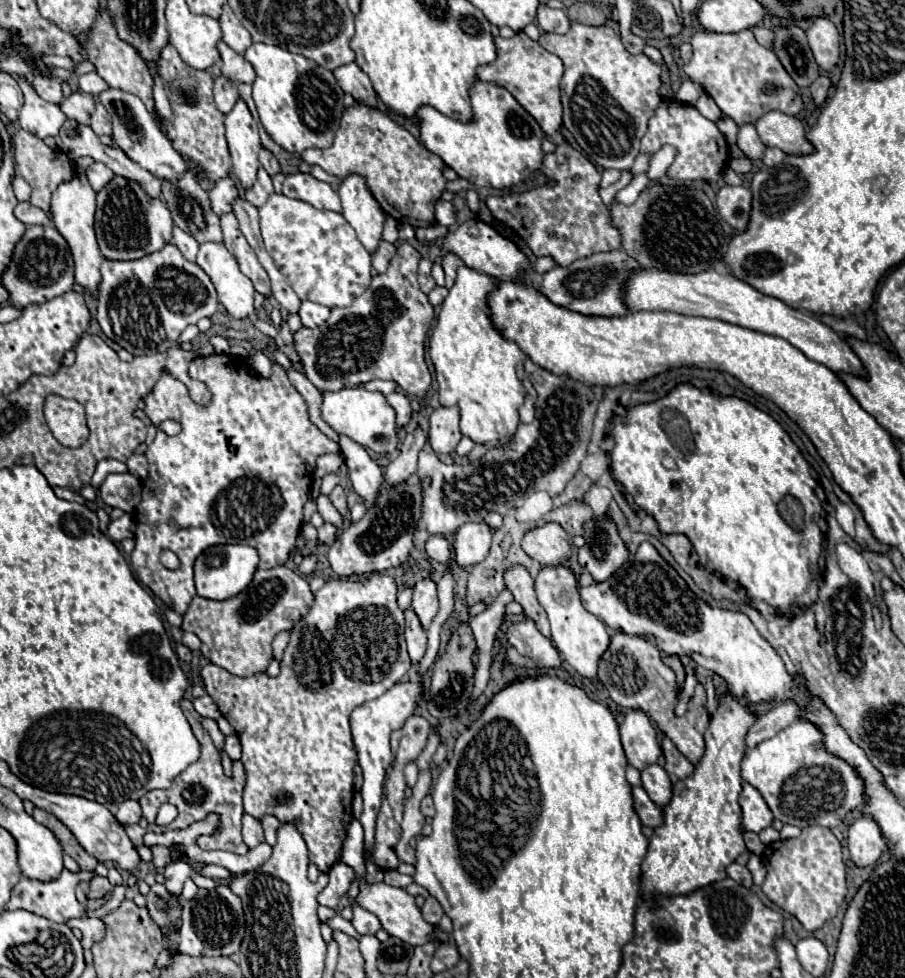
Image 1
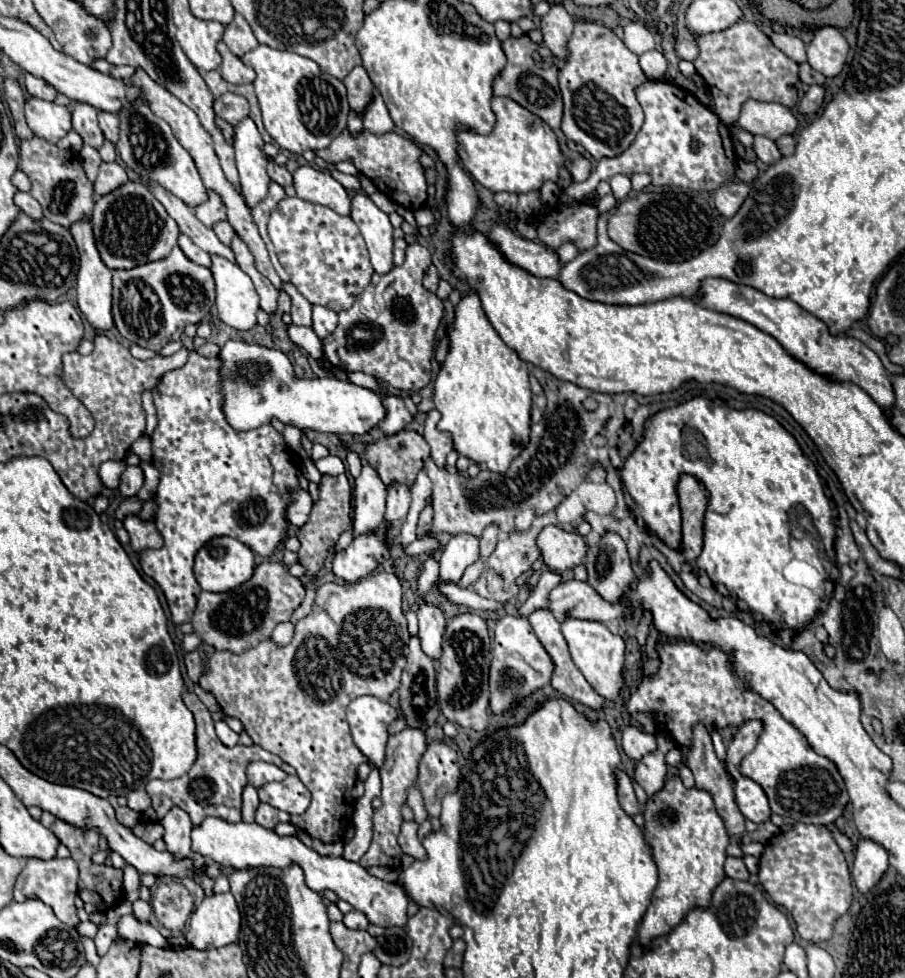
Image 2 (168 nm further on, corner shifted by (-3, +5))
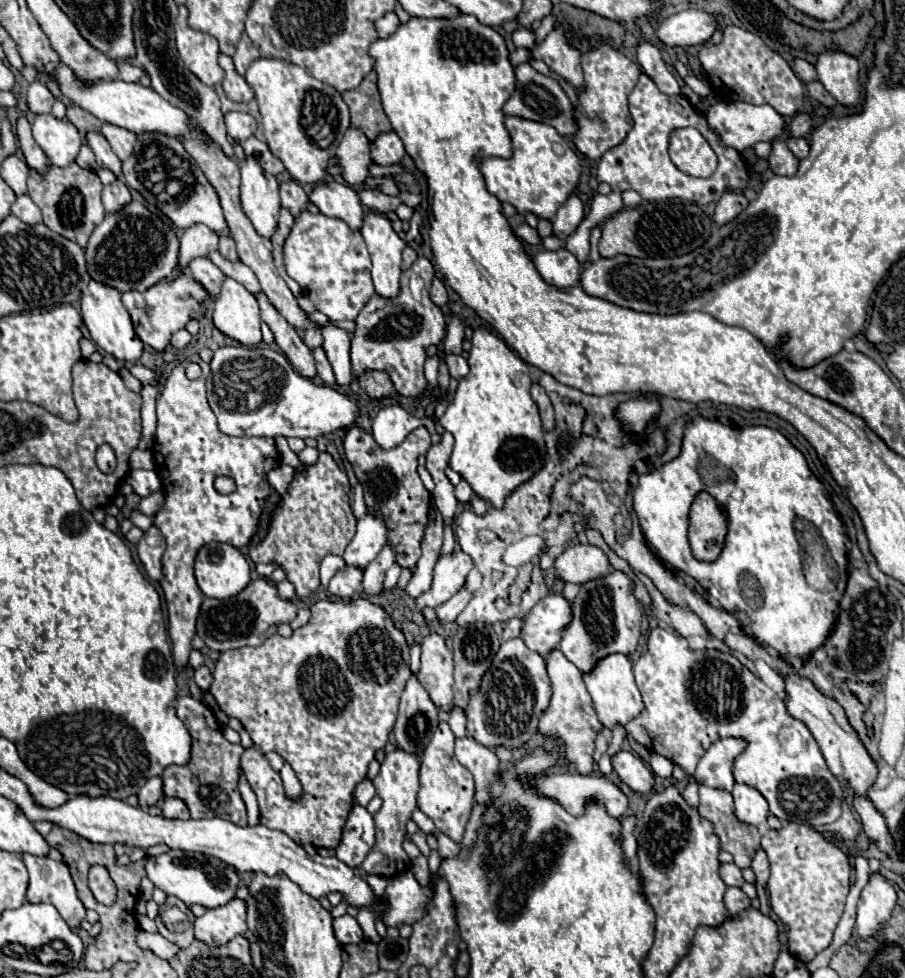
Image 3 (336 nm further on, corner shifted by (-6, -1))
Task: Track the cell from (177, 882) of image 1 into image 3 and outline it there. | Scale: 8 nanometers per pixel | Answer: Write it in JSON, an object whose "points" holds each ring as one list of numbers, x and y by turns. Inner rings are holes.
{"points":[[164,798,162,800,162,816,168,820,188,820,188,808,178,798]]}

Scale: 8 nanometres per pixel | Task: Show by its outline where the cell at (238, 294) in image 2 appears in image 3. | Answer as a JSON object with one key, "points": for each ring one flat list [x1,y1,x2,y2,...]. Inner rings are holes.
{"points":[[226,278,214,302,214,326,240,344,254,346,262,340,260,324,256,296,236,280]]}

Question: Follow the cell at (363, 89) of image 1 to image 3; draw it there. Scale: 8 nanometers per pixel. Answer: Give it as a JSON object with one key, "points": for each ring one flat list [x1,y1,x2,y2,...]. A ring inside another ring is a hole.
{"points":[[394,130,382,132,372,142,372,160,380,166,400,162,404,156,404,144]]}

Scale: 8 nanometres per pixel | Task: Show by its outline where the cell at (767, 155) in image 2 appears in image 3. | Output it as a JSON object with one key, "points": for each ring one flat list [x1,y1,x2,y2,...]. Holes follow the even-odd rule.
{"points":[[784,140,772,142,772,152,768,156,770,170,780,176,792,176,798,170,798,158,786,148]]}

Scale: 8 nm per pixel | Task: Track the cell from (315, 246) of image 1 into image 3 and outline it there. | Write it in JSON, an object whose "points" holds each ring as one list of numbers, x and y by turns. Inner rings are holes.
{"points":[[302,210,284,240,282,260,288,276,300,284,302,294,332,322,354,320,354,316,358,316,364,304,374,296,374,284,370,278,372,262,362,234,338,218]]}

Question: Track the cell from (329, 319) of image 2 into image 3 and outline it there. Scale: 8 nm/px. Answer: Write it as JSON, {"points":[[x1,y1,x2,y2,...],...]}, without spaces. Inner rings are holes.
{"points":[[334,324,322,326,322,336,324,336,324,352,334,368,336,374,336,384,344,386,354,380,350,374,350,334,344,328,338,328]]}

